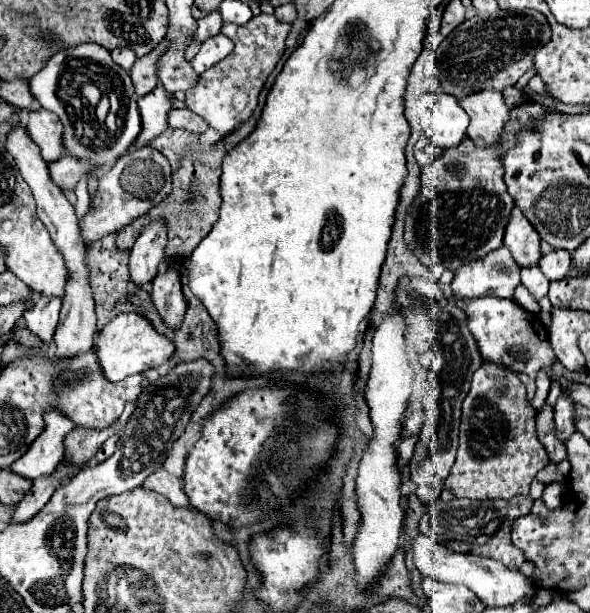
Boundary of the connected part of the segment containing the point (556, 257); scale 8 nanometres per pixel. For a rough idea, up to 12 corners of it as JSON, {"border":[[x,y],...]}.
{"border":[[552,251],[540,259],[548,281],[564,279],[570,271],[570,253]]}

